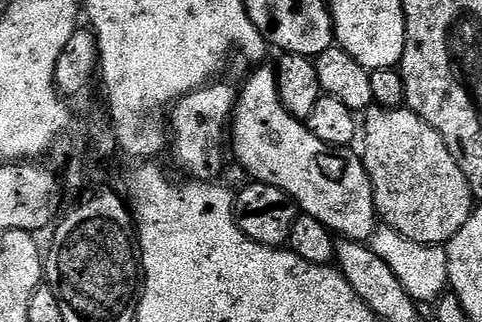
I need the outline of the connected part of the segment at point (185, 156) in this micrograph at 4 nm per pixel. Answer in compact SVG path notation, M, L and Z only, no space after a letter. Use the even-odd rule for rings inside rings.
M216 80L200 90L176 102L169 111L169 130L173 135L173 150L175 146L175 158L179 161L179 166L184 170L184 175L195 180L215 180L223 170L223 161L229 158L229 127L232 125L232 114L235 110L237 97L236 87L233 88L224 80Z

